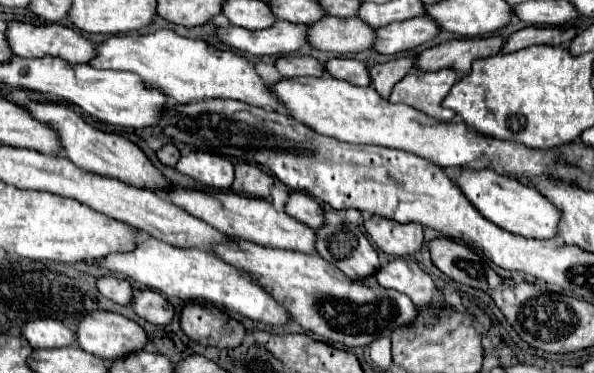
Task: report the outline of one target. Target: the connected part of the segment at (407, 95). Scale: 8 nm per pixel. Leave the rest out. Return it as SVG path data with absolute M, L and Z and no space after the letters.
M412 68L412 72L406 74L406 78L394 86L390 102L408 104L438 120L452 120L456 112L446 110L442 106L442 100L456 84L456 80L458 74L454 70L442 68L436 72L424 72L420 68Z

